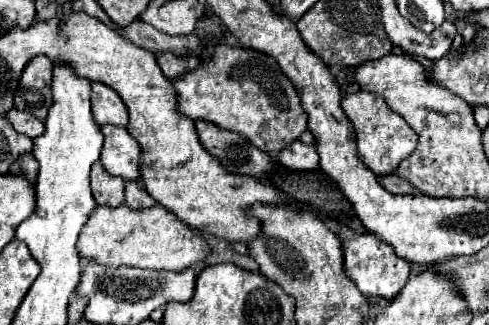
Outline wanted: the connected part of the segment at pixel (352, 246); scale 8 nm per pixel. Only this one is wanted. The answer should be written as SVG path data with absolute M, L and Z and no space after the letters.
M365 233L357 237L343 239L343 271L357 285L357 289L365 295L381 295L385 299L393 299L409 279L409 261L397 257L391 245L379 241L375 235Z

